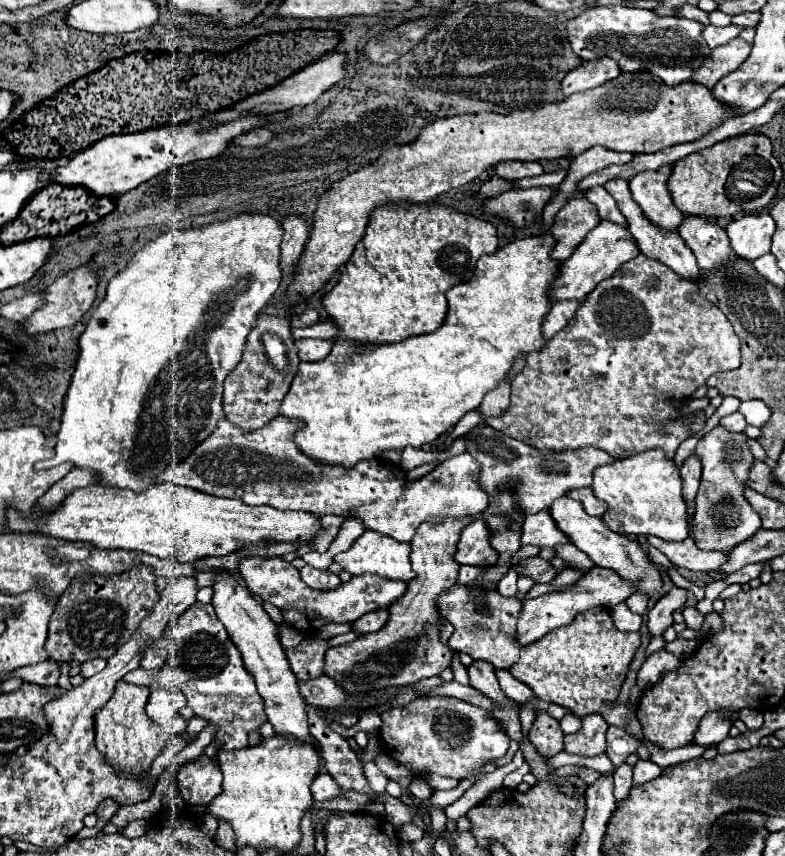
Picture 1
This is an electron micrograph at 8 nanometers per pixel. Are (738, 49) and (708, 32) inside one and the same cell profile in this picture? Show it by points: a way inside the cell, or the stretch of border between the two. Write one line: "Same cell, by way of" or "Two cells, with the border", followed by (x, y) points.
Two cells, with the border (710, 49), (718, 48), (719, 46), (725, 45), (727, 42), (733, 41), (733, 38), (739, 37)

